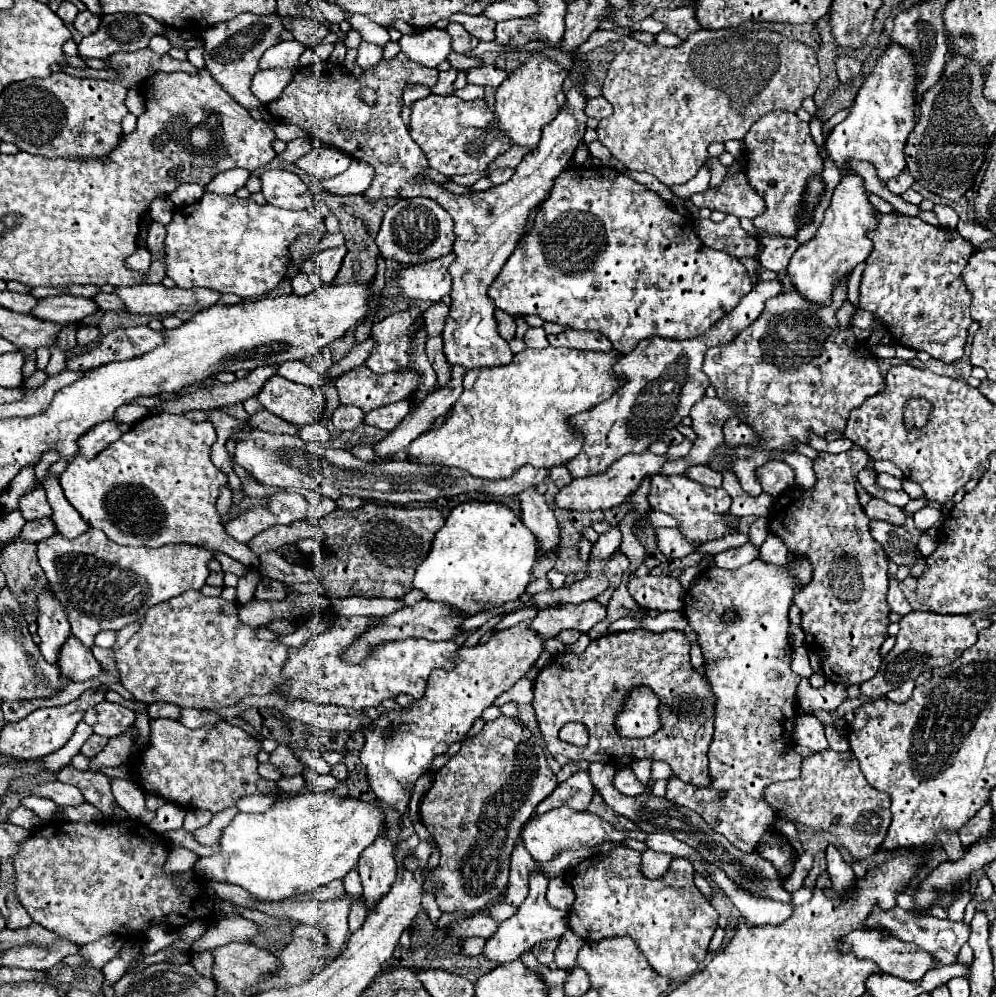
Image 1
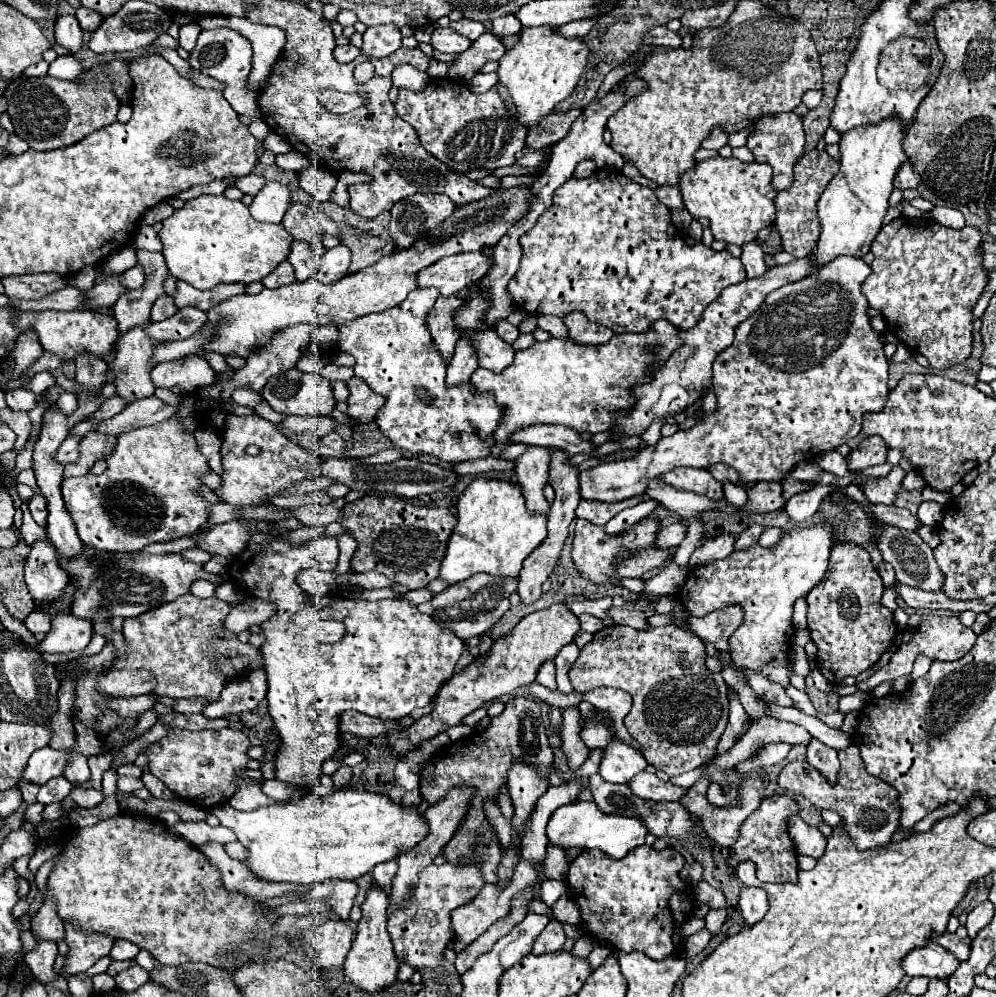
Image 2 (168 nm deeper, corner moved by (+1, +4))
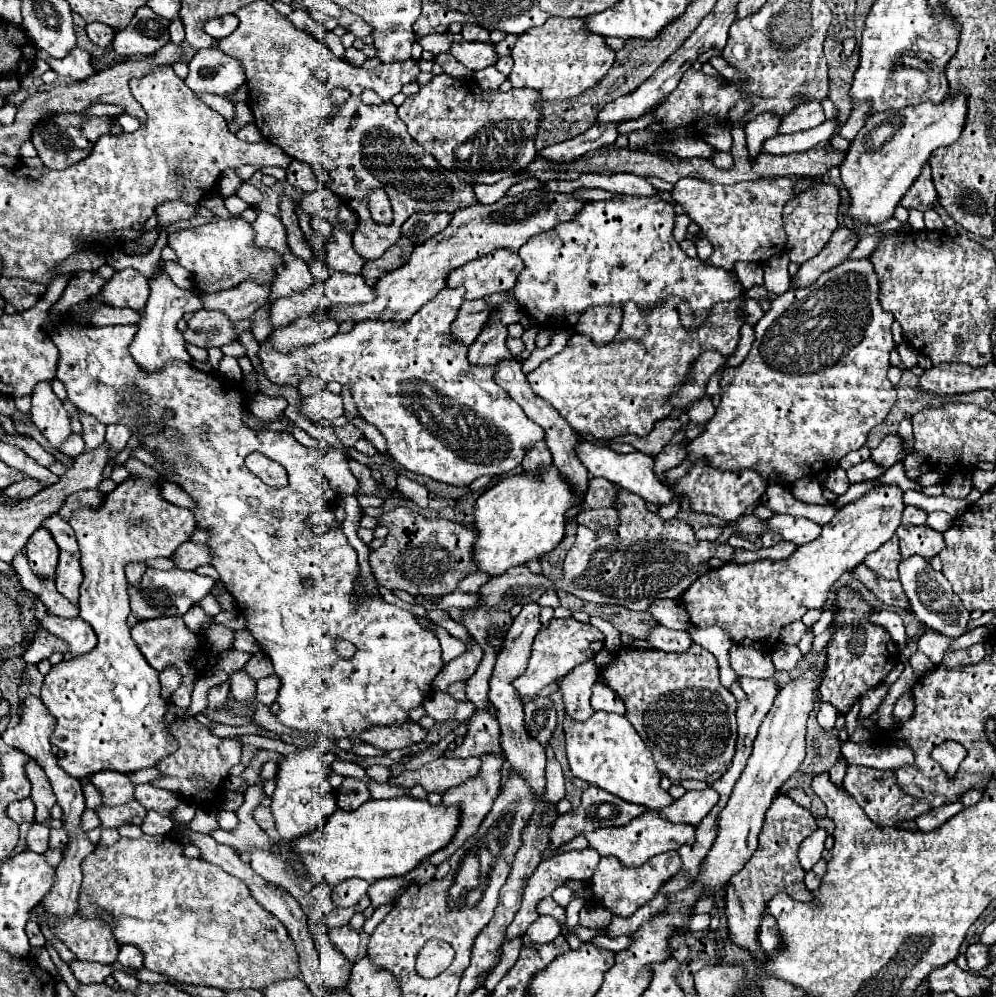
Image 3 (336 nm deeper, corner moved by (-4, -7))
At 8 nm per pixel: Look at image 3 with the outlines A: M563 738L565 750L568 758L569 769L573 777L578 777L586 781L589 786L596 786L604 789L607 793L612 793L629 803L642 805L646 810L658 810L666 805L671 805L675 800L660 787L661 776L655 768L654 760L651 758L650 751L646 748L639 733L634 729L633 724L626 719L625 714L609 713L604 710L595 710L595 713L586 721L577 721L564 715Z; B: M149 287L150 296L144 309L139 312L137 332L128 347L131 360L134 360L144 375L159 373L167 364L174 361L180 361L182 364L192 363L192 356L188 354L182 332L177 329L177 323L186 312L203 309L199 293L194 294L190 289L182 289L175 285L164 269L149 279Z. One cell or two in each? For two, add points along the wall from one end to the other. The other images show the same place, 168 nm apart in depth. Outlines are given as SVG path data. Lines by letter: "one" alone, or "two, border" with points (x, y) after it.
A: one
B: one

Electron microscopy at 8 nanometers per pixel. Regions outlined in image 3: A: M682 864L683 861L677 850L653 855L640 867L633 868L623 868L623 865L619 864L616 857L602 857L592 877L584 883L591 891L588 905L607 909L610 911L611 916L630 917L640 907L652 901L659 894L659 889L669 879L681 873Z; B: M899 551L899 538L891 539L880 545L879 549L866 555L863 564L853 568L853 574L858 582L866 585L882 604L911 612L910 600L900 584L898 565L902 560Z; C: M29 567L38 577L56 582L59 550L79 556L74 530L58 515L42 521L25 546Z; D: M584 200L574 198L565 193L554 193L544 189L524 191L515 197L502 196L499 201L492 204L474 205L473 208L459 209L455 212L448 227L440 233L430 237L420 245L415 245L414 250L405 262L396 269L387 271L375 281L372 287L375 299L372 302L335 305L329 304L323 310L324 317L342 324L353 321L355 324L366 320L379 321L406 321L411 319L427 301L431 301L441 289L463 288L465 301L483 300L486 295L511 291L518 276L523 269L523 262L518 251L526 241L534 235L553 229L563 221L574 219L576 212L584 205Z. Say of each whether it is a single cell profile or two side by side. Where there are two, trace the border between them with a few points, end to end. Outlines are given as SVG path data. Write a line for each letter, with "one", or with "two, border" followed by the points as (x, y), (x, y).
A: one
B: two, border (862, 564), (881, 578), (898, 580)
C: two, border (40, 526), (49, 533), (59, 549)
D: two, border (516, 252), (498, 248), (457, 266), (445, 278), (445, 287)

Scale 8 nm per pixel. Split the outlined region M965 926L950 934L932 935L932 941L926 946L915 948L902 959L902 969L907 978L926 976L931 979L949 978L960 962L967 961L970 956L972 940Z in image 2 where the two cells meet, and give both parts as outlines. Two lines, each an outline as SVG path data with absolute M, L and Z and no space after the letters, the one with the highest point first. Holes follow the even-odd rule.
M962 925L953 934L945 931L941 935L932 935L932 942L952 952L960 962L967 961L972 945L972 940L967 933L967 929Z
M929 941L915 948L902 959L902 969L907 978L926 976L931 979L949 978L960 966L960 960L949 950Z

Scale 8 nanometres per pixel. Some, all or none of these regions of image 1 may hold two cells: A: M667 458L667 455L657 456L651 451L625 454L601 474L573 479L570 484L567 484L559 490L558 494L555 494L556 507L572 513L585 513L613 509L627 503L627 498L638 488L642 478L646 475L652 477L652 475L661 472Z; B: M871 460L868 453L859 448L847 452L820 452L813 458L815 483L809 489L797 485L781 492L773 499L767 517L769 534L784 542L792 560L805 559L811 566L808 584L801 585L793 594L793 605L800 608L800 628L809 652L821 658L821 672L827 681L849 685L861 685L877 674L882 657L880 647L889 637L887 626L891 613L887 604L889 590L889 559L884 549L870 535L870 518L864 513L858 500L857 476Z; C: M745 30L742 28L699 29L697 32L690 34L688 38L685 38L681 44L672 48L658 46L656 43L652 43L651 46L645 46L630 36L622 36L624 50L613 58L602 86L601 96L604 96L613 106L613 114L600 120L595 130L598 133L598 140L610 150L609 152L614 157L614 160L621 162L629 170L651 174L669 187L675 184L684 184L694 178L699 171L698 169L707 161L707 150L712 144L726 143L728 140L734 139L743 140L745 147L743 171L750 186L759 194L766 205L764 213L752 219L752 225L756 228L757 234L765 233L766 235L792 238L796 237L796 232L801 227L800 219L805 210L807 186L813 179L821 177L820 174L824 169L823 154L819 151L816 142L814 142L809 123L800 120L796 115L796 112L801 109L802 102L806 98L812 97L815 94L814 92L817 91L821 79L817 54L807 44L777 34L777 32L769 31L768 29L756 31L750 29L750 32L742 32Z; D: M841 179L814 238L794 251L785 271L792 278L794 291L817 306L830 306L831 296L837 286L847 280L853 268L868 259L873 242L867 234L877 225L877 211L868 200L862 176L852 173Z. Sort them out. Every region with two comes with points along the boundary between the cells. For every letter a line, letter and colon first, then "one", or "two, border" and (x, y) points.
A: one
B: one
C: two, border (795, 113), (781, 110), (765, 113), (747, 130), (743, 139)
D: one

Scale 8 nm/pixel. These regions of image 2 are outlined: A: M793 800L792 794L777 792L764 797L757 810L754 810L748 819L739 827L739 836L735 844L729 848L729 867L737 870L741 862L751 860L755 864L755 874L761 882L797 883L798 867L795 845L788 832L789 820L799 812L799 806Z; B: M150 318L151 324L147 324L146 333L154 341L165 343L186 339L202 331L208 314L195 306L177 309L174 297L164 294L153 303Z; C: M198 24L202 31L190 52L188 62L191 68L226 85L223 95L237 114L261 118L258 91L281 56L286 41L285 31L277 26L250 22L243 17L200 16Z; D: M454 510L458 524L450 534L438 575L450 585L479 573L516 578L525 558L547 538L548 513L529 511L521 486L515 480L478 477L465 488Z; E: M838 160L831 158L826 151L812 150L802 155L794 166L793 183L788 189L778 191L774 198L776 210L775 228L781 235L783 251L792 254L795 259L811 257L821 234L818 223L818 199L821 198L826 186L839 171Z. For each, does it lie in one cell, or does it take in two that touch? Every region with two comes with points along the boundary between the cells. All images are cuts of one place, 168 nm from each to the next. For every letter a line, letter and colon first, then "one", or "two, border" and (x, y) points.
A: one
B: two, border (178, 309), (165, 319), (151, 323)
C: two, border (202, 30), (228, 27), (238, 31), (248, 41), (253, 53), (247, 86), (257, 92)
D: one
E: one

